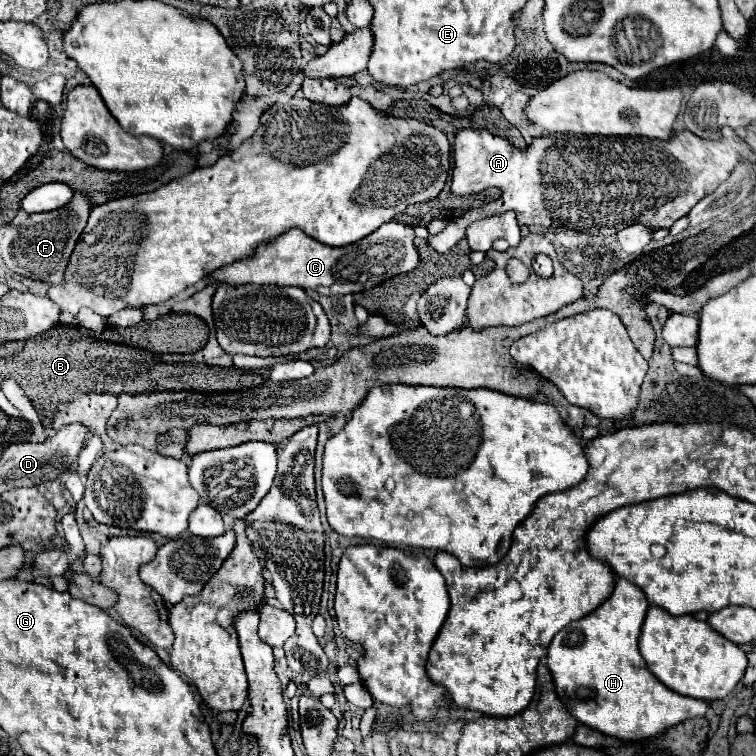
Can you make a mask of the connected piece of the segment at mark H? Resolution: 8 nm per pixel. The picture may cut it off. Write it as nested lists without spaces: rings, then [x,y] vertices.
[[[625,578],[615,580],[613,594],[591,614],[585,618],[567,624],[551,642],[547,662],[549,670],[553,674],[555,690],[565,708],[585,726],[595,728],[603,734],[615,736],[619,740],[641,740],[649,736],[661,734],[665,728],[675,726],[687,718],[697,718],[705,716],[709,702],[695,700],[695,698],[685,698],[677,692],[671,692],[665,688],[647,668],[641,652],[639,652],[639,634],[643,626],[643,618],[647,614],[649,602],[645,594],[627,582]]]

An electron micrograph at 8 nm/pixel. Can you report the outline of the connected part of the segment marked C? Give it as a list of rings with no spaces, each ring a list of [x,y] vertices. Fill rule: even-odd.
[[[387,222],[377,232],[365,236],[363,240],[333,248],[309,238],[301,230],[289,230],[273,244],[263,244],[257,248],[253,258],[239,260],[227,268],[213,272],[215,282],[227,284],[279,284],[279,286],[301,286],[311,288],[323,296],[331,294],[353,294],[379,286],[387,278],[407,274],[419,268],[421,258],[415,246],[415,232],[411,226],[401,222]]]

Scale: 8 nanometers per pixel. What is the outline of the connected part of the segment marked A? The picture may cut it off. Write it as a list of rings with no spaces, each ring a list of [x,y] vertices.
[[[725,128],[719,140],[703,140],[691,134],[689,130],[677,132],[669,140],[621,138],[621,136],[577,136],[577,134],[553,132],[549,136],[533,138],[531,146],[527,146],[525,150],[513,148],[507,140],[493,136],[487,130],[459,130],[455,134],[455,144],[453,144],[455,168],[453,168],[451,192],[455,196],[467,196],[495,186],[501,190],[501,198],[463,214],[457,220],[457,224],[449,224],[437,236],[429,236],[427,242],[433,250],[447,254],[465,236],[467,224],[485,216],[501,214],[505,210],[513,210],[517,214],[519,224],[527,224],[527,226],[537,224],[543,228],[563,226],[585,234],[605,232],[605,236],[611,236],[623,230],[625,226],[639,224],[639,222],[651,224],[655,230],[659,230],[663,226],[673,226],[673,222],[685,216],[701,198],[711,194],[713,188],[717,188],[721,182],[725,182],[743,156],[751,160],[755,158],[751,148],[743,140],[739,140],[731,128]]]

